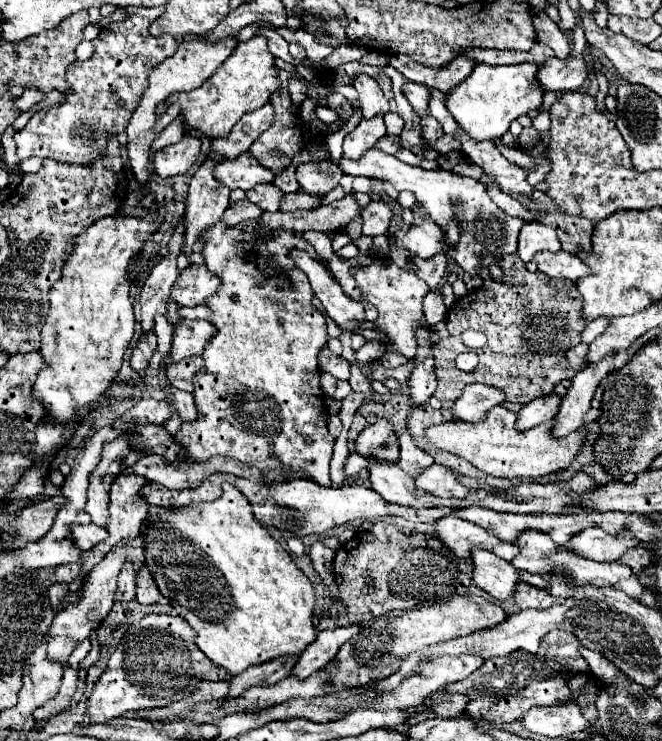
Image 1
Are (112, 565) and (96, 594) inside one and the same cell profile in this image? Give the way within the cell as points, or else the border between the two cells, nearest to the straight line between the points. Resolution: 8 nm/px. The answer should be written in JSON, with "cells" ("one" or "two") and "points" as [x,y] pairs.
{"cells":"one","points":[[98,580]]}

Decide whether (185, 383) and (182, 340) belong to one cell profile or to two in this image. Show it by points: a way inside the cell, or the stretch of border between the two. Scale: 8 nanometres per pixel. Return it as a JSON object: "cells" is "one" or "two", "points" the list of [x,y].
{"cells":"two","points":[[165,369],[169,365],[178,363],[183,359],[201,355]]}

